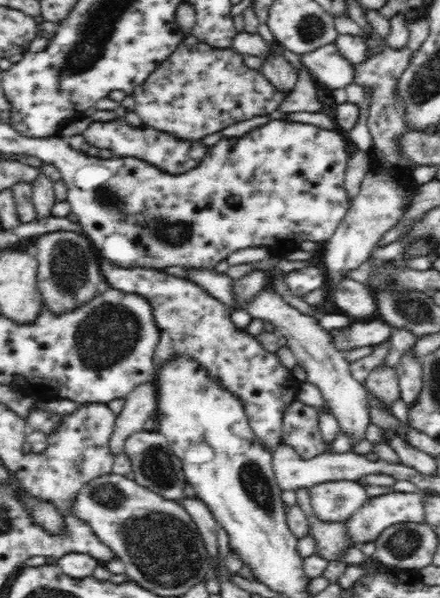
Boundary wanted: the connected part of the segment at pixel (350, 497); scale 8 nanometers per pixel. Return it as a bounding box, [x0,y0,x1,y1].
[309,480,369,522]

